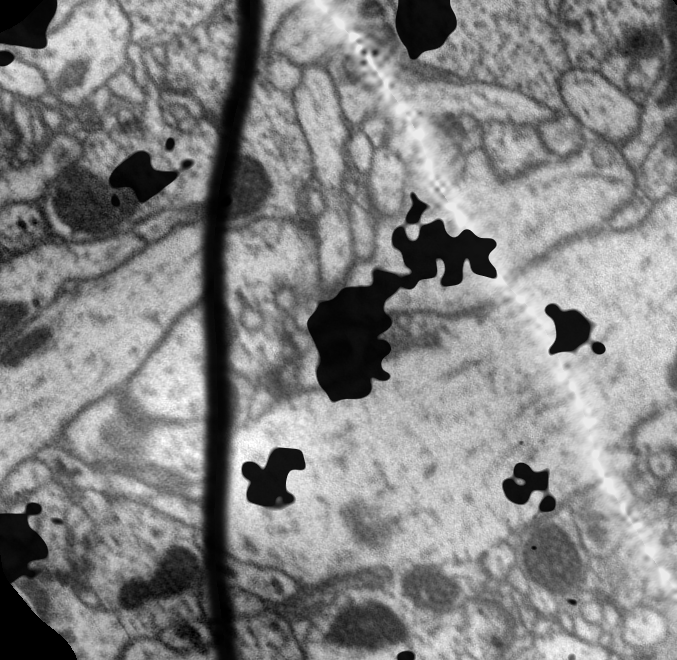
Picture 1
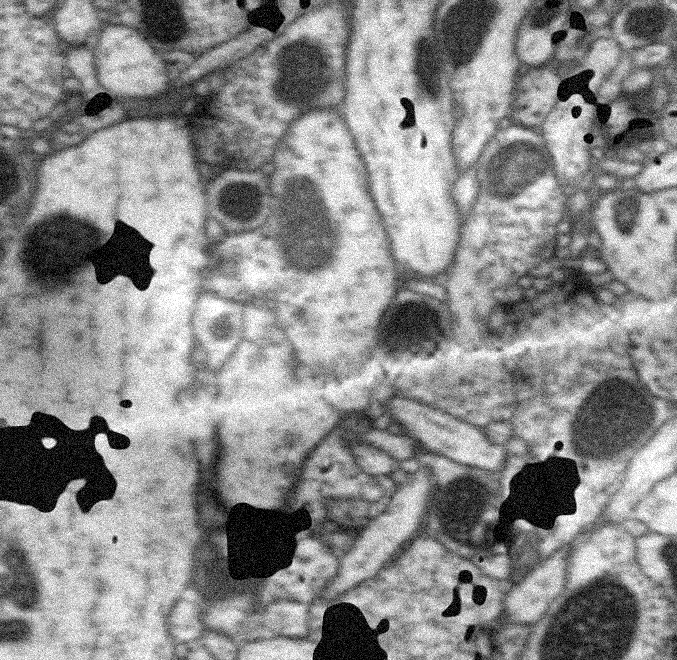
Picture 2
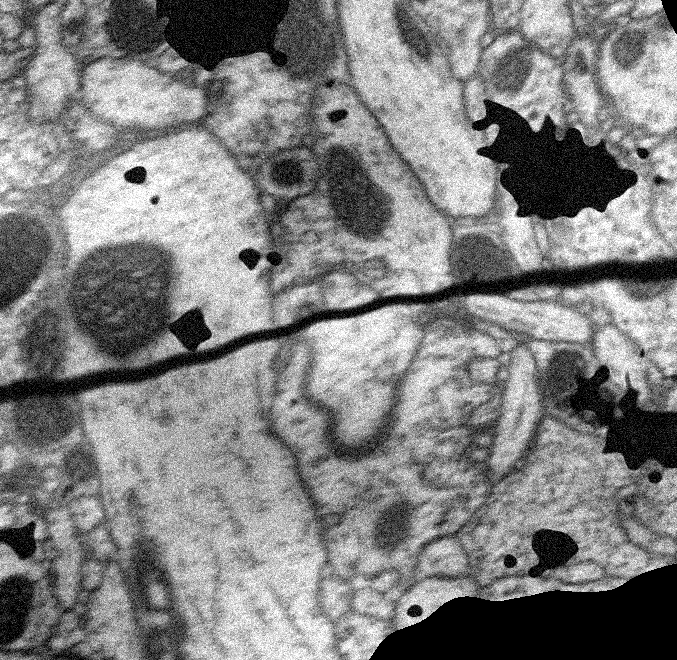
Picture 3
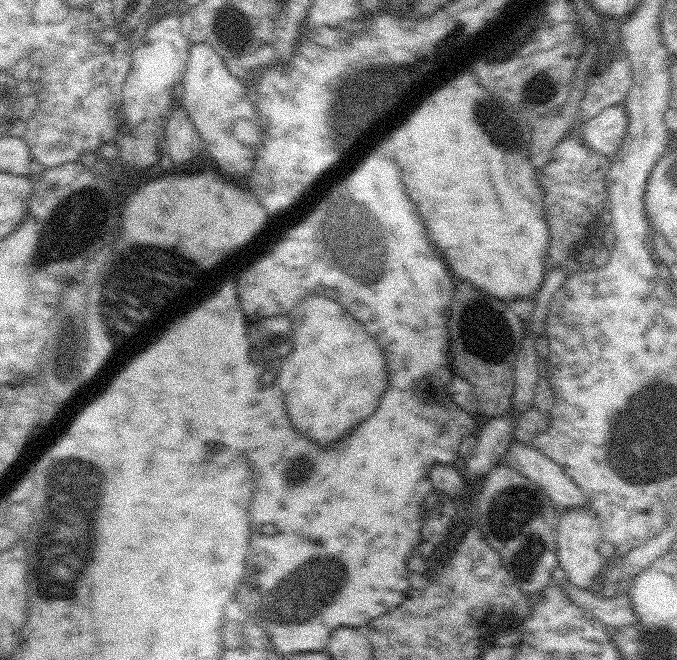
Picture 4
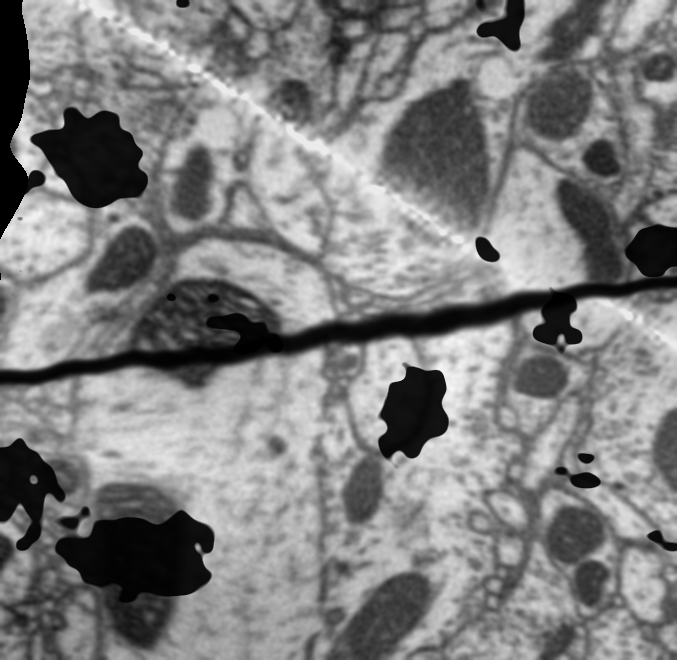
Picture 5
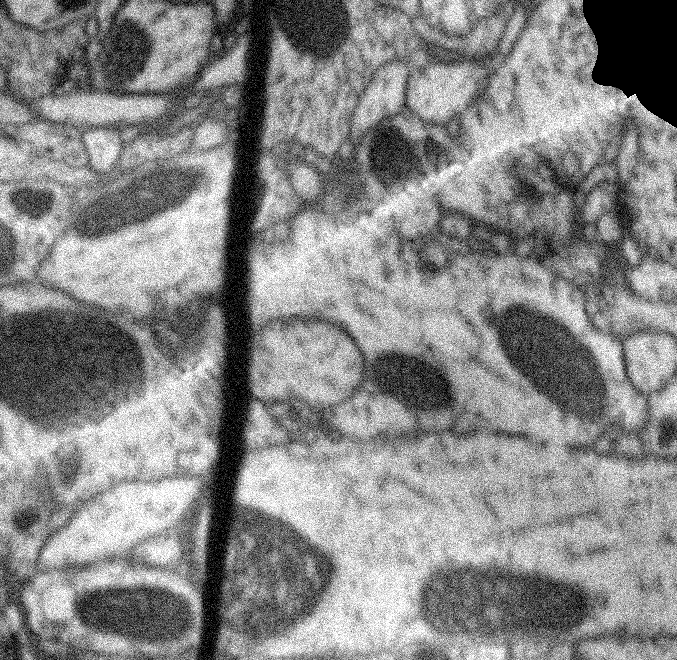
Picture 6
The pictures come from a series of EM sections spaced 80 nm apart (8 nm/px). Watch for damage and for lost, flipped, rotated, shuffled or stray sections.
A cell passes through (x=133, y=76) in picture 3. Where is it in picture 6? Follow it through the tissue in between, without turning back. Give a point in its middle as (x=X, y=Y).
(x=127, y=514)

